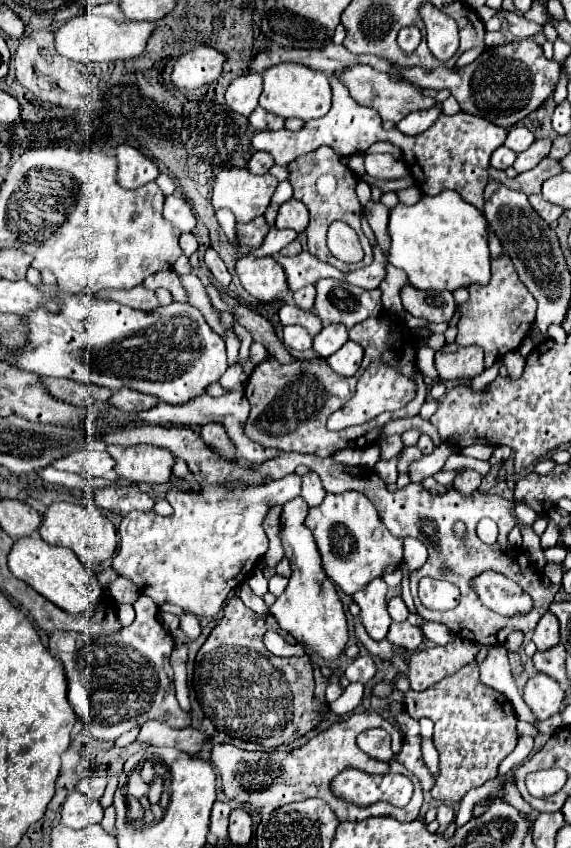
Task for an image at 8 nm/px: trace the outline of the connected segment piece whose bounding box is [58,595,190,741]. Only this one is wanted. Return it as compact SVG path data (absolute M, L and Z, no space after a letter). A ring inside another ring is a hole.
M140 595L134 603L134 611L136 611L134 623L130 627L122 627L120 633L96 639L80 633L70 633L76 641L76 649L72 653L58 653L58 659L64 665L68 681L68 703L78 715L78 719L82 719L84 729L100 741L114 741L122 733L134 727L142 727L150 719L166 723L174 729L190 727L190 715L180 709L174 697L172 667L168 663L168 657L174 649L174 639L158 621L158 605L154 605L150 597Z

